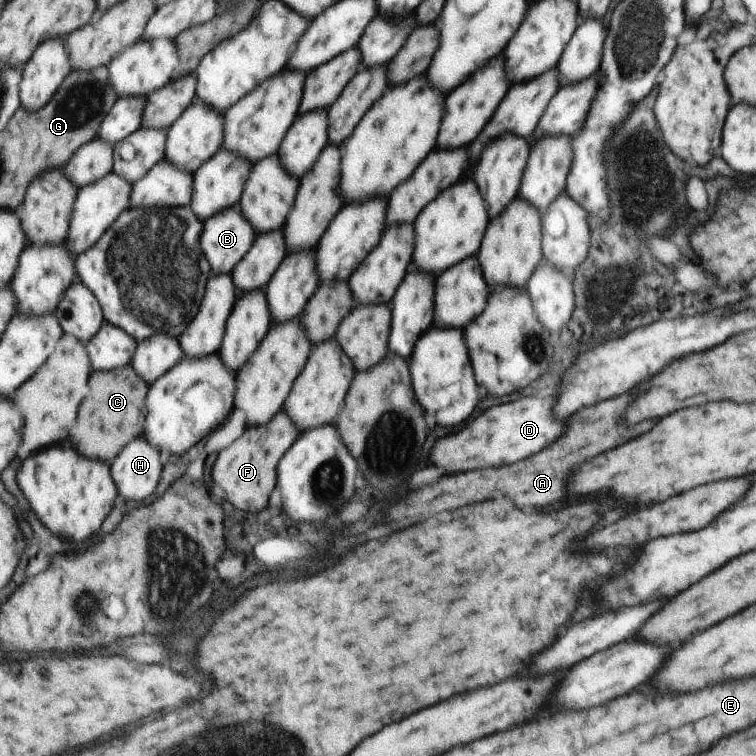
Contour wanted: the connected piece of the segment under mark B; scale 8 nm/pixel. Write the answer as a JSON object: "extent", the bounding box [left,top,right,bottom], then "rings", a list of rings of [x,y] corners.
{"extent":[202,205,255,274],"rings":[[[234,205],[204,222],[202,247],[215,274],[232,274],[253,246],[255,230]]]}

